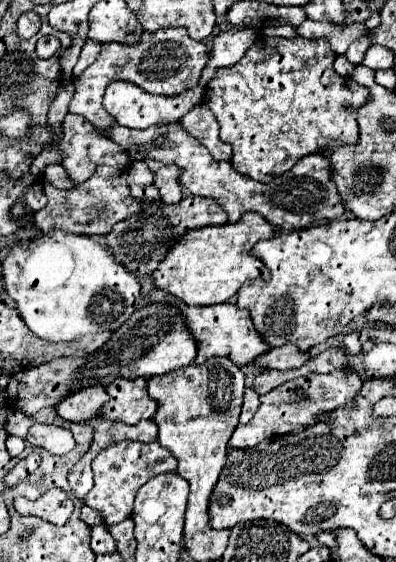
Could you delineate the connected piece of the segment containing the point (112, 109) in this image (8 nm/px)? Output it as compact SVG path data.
M111 82L105 90L102 105L117 120L119 126L143 130L143 128L149 128L153 124L179 122L195 104L203 102L203 94L205 94L203 88L195 86L191 90L183 90L183 94L177 94L177 96L153 96L131 82Z

